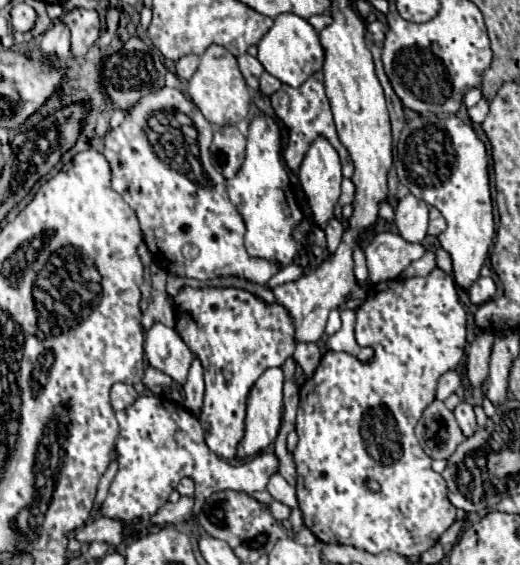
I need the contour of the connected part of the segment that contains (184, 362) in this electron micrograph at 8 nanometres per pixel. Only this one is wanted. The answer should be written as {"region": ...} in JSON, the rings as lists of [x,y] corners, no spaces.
{"region":[[[154,324],[146,332],[144,340],[144,354],[148,358],[148,364],[170,376],[176,384],[184,384],[188,370],[192,366],[194,354],[190,348],[182,342],[178,332],[174,328],[168,328],[164,324]]]}

